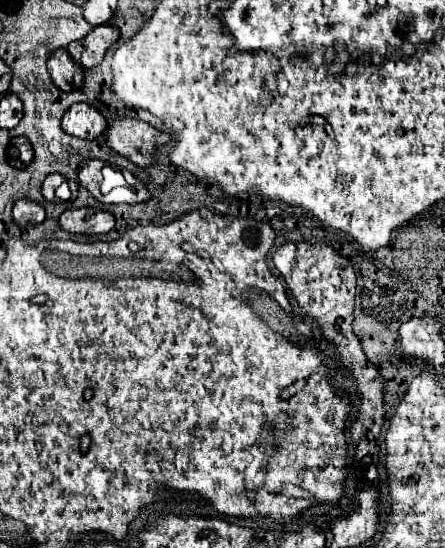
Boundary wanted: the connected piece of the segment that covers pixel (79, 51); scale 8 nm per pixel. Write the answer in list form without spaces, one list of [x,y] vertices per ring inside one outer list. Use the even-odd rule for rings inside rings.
[[[98,25],[86,37],[82,37],[78,41],[72,41],[66,47],[66,51],[70,53],[70,57],[78,65],[90,69],[90,67],[100,65],[106,49],[118,39],[118,35],[120,35],[118,29],[114,29],[110,25]]]

